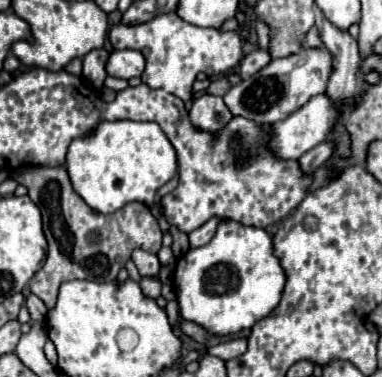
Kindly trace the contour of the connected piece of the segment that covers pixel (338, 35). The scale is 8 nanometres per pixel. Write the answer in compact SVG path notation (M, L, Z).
M323 17L323 25L319 27L319 37L323 45L333 55L333 75L327 85L327 95L331 99L341 99L343 103L353 101L357 95L357 73L361 71L361 55L357 39L351 37L347 31L339 29L331 21Z

